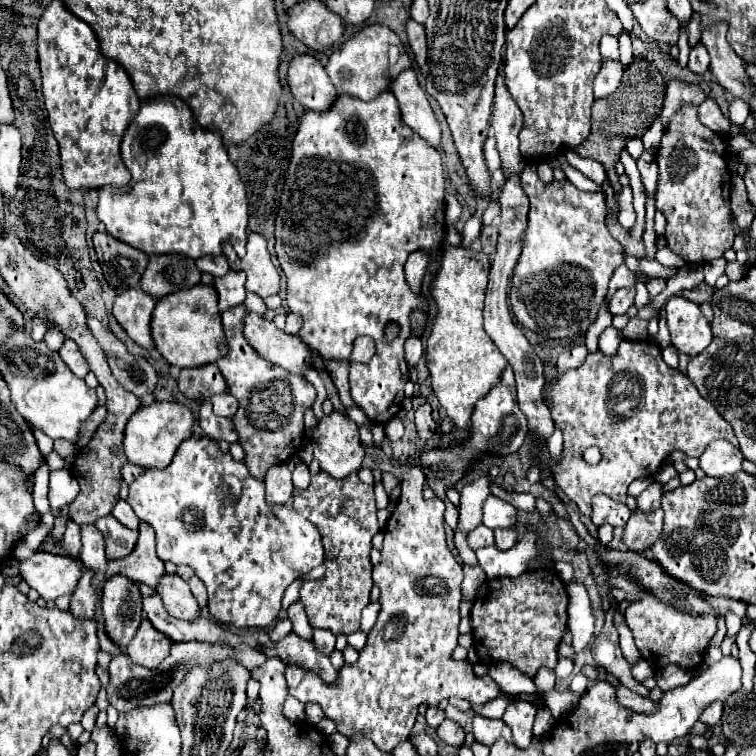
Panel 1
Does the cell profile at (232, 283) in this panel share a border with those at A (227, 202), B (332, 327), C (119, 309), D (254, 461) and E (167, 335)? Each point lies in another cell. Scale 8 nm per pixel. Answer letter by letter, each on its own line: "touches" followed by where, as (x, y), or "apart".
A: apart
B: apart
C: apart
D: touches (232, 307)
E: touches (218, 298)

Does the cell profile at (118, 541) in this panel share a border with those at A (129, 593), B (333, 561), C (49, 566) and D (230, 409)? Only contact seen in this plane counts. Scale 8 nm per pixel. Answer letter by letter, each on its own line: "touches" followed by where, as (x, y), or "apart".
A: apart
B: apart
C: apart
D: apart

